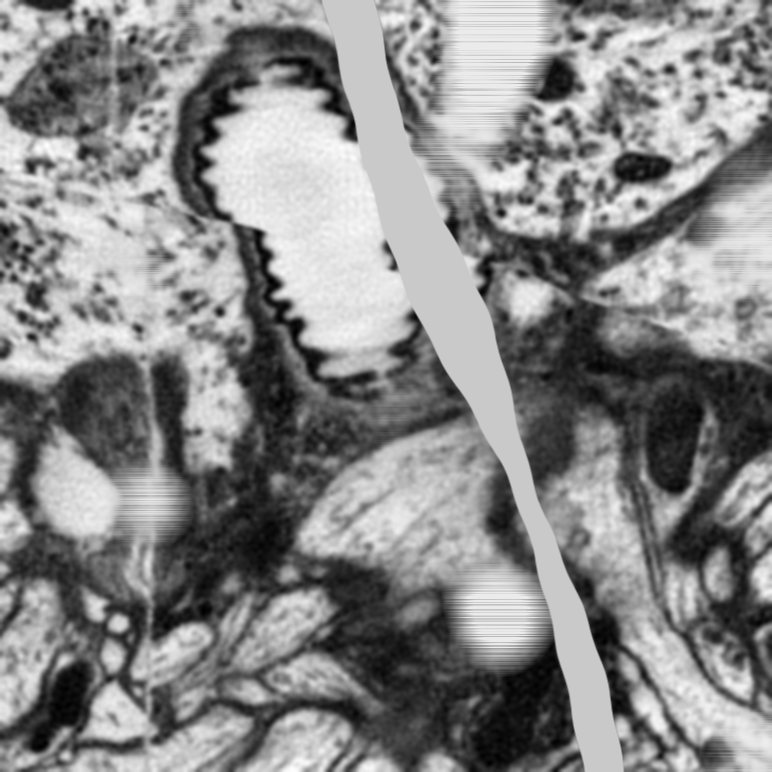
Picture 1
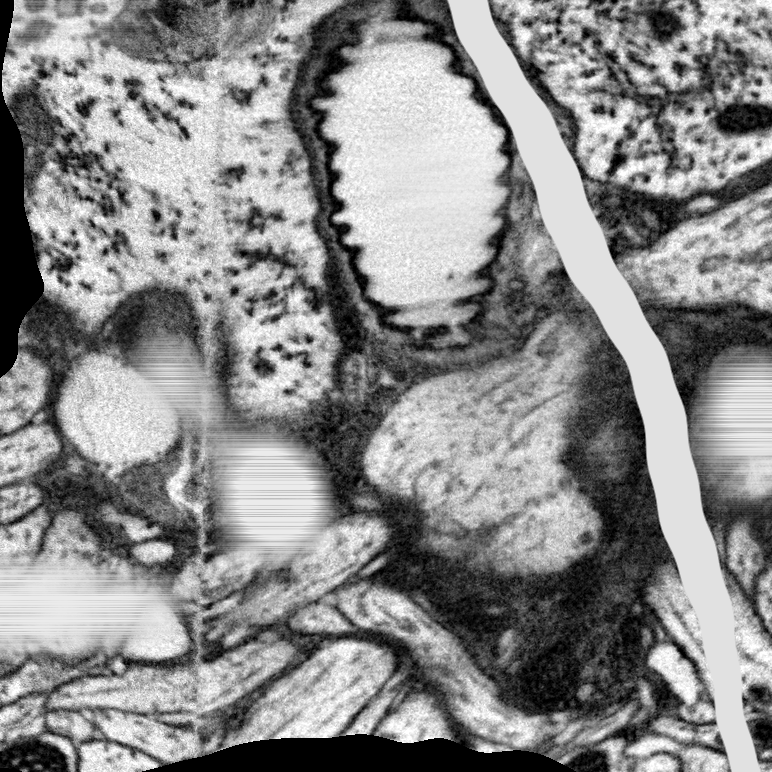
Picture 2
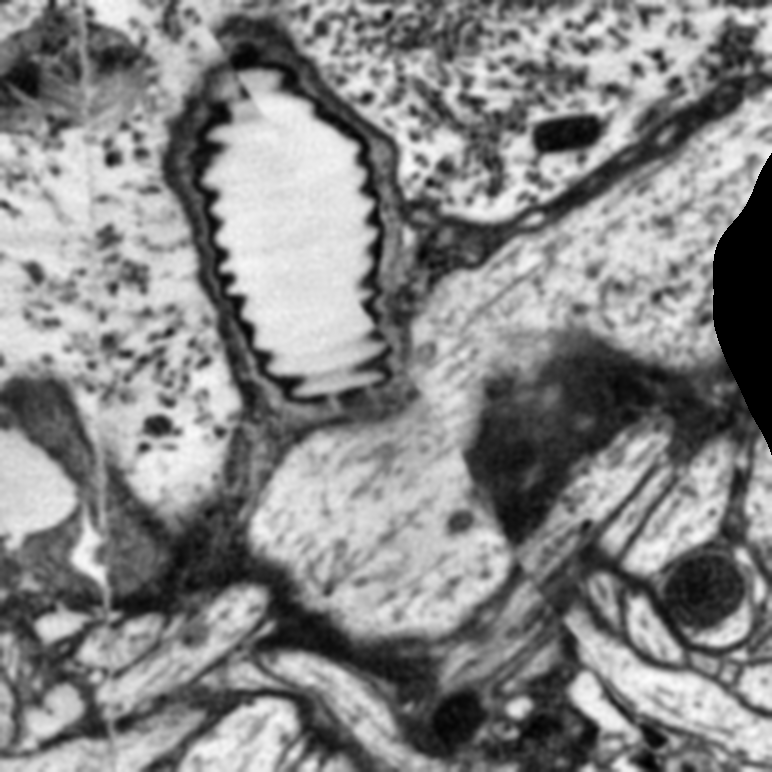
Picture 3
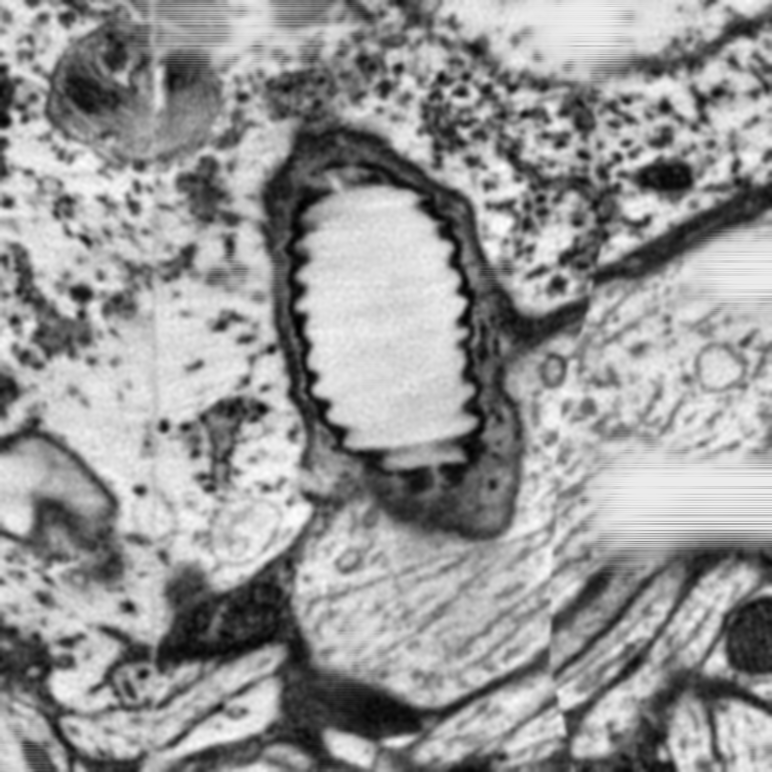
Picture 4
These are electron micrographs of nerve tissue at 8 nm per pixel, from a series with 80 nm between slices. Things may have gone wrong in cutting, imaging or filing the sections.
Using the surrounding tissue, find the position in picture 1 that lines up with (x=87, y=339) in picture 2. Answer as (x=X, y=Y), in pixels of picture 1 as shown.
(x=33, y=424)

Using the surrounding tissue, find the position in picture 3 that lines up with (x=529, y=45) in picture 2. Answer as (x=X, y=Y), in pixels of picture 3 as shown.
(x=340, y=75)

